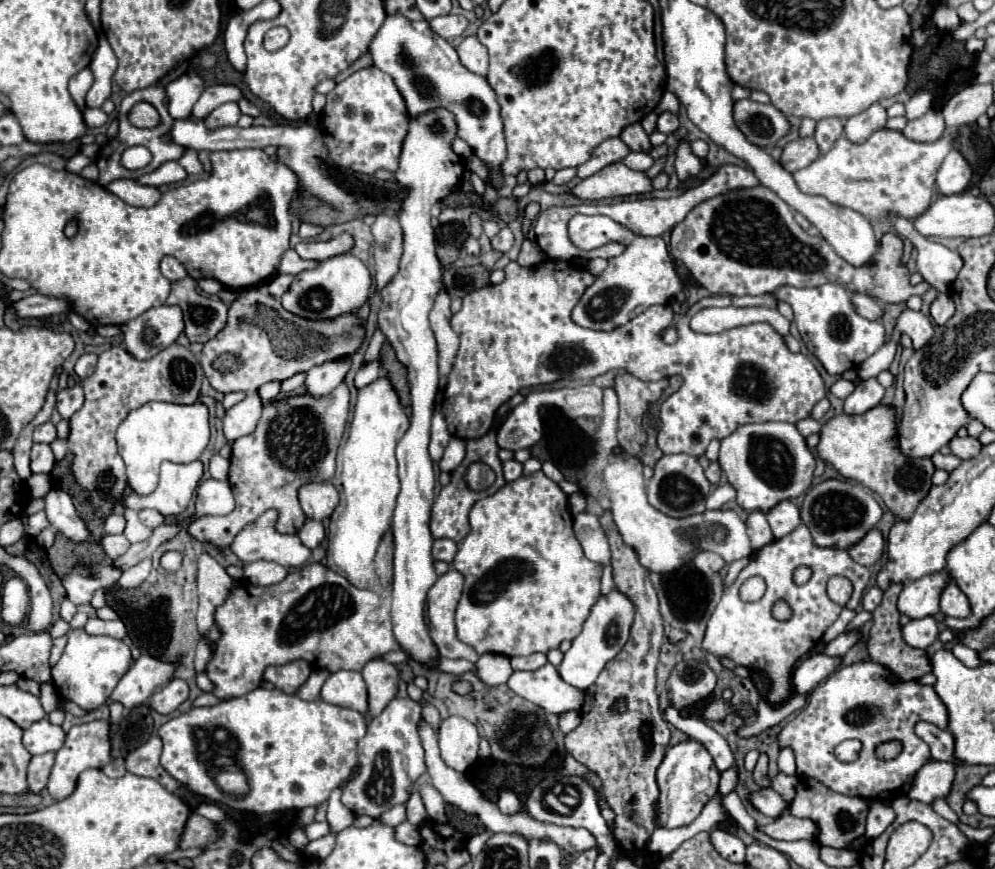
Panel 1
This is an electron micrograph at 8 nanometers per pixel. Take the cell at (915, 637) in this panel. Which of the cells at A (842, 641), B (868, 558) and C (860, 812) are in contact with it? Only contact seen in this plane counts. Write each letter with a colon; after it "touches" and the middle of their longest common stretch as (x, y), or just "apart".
A: apart
B: apart
C: apart

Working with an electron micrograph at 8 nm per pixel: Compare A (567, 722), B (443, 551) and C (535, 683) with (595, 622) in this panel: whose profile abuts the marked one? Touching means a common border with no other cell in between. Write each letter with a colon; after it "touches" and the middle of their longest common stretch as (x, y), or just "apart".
A: apart
B: apart
C: touches (567, 683)

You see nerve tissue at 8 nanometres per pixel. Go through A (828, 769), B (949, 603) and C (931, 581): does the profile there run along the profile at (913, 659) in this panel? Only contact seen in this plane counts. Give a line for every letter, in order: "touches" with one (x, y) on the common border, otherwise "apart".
A: touches (890, 673)
B: apart
C: touches (897, 599)

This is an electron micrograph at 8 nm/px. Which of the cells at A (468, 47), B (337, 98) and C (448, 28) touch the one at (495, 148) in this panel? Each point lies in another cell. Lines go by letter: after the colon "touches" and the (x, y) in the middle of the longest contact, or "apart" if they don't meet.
A: touches (465, 67)
B: touches (396, 87)
C: touches (439, 34)

